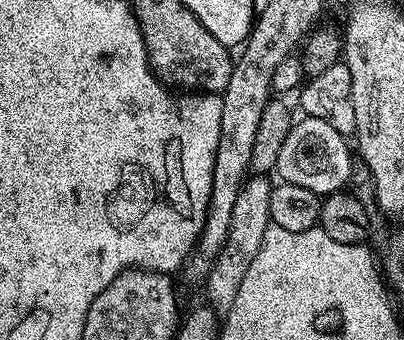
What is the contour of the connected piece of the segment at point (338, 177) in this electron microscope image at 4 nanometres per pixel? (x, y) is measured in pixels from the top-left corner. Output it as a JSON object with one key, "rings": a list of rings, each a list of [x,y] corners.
{"rings":[[[300,117],[293,122],[290,134],[282,145],[282,153],[278,153],[275,174],[290,185],[302,185],[302,189],[310,189],[318,196],[335,195],[343,192],[344,187],[352,179],[352,155],[350,143],[345,136],[334,129],[334,125],[326,125],[326,121]]]}

